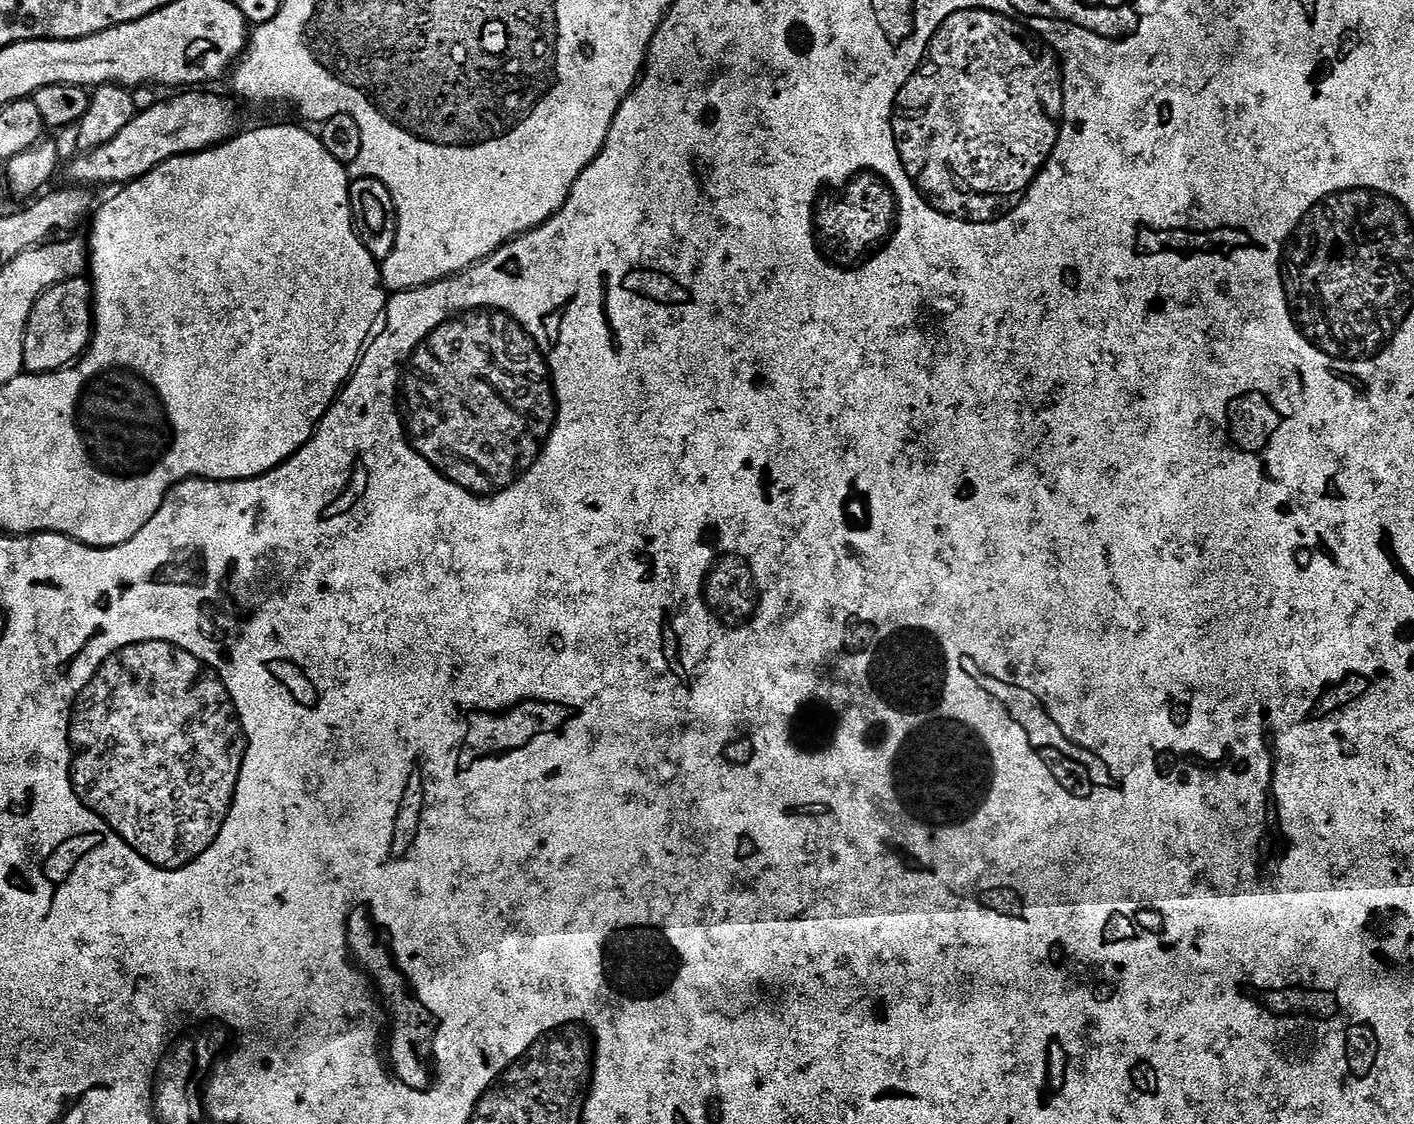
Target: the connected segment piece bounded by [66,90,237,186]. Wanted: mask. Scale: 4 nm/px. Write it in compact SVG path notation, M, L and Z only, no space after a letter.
M184 90L169 95L172 96L169 100L150 105L145 112L144 109L137 111L130 126L118 130L110 142L81 151L69 164L67 161L66 172L68 168L68 176L72 179L69 181L76 186L90 186L94 182L127 186L170 158L203 152L224 143L237 131L236 108L226 97L204 91L208 90Z

